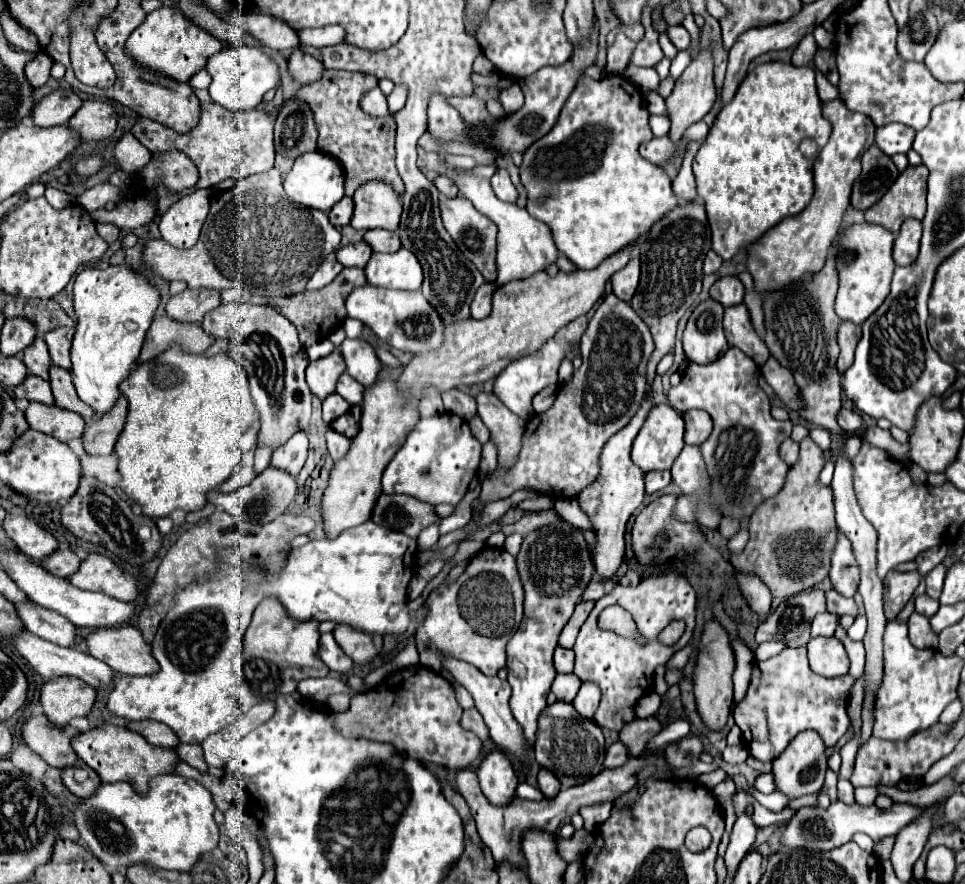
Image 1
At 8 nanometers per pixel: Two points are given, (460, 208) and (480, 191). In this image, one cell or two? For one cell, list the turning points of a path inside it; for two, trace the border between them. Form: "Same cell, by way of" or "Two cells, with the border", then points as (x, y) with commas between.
Two cells, with the border (459, 195), (470, 200), (478, 212), (484, 214), (486, 218), (489, 218), (497, 226), (496, 280)

